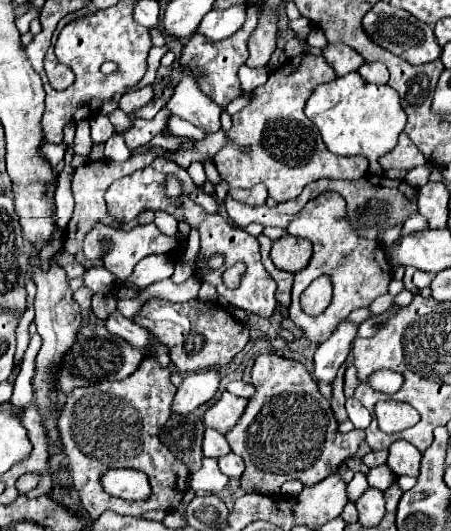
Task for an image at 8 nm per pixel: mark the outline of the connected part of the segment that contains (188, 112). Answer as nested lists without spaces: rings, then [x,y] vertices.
[[[189,68],[183,70],[183,78],[175,88],[175,94],[171,96],[167,108],[183,118],[201,128],[205,134],[207,132],[217,132],[219,130],[219,114],[221,108],[201,92],[197,86],[197,80]]]

